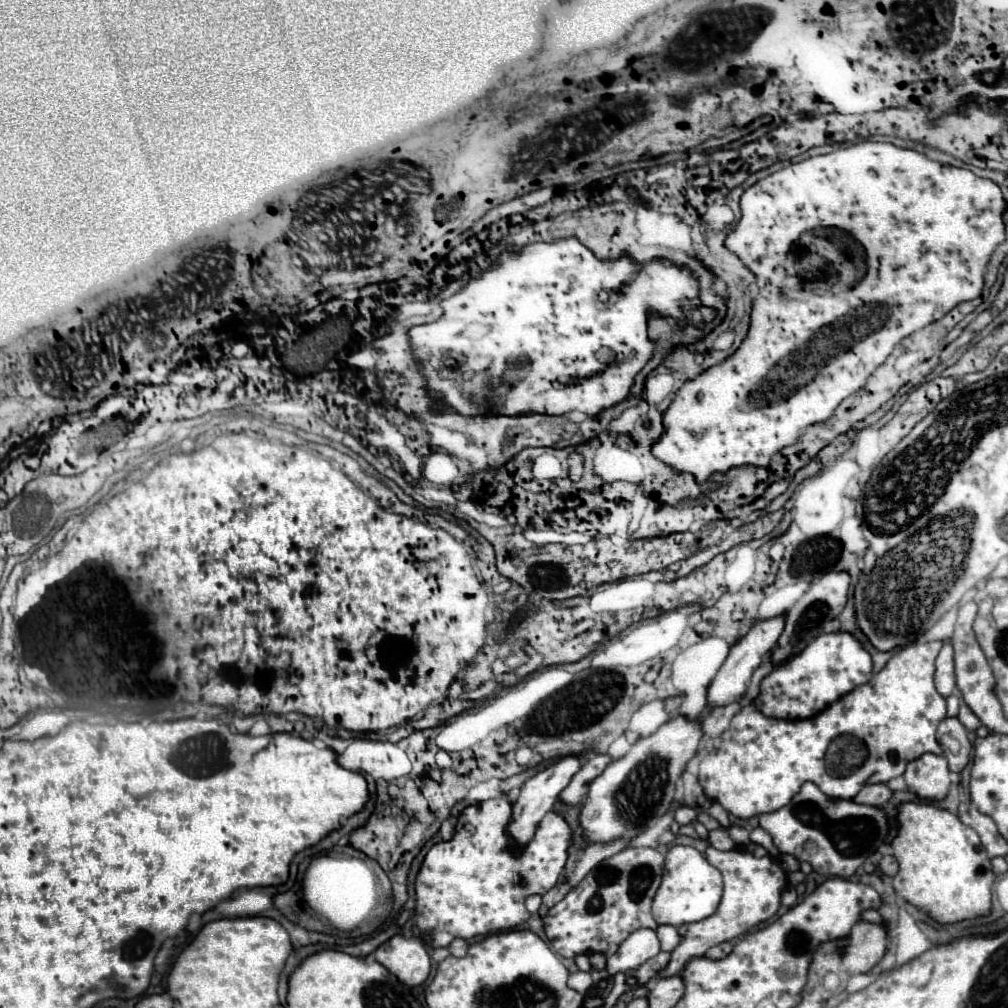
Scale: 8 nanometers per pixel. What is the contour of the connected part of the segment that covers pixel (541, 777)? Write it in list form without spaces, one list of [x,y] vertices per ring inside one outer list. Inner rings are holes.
[[[568,755],[568,757],[560,759],[558,763],[546,767],[544,771],[536,773],[532,779],[526,781],[526,785],[524,785],[522,791],[520,791],[520,797],[518,797],[516,803],[512,805],[512,817],[510,817],[510,823],[506,825],[506,833],[514,839],[516,849],[524,849],[524,847],[530,843],[530,839],[534,837],[534,833],[536,833],[536,829],[538,829],[538,823],[540,823],[542,817],[552,809],[552,805],[556,803],[560,791],[570,783],[572,775],[580,769],[582,759],[584,759],[584,757]]]

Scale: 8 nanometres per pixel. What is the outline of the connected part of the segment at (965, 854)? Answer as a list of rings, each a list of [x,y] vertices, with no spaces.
[[[904,803],[898,815],[900,831],[892,841],[900,871],[894,877],[898,897],[928,913],[940,925],[990,915],[994,871],[980,837],[956,815],[930,803]]]

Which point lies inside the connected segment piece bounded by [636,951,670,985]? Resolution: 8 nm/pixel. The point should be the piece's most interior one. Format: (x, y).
(650, 969)

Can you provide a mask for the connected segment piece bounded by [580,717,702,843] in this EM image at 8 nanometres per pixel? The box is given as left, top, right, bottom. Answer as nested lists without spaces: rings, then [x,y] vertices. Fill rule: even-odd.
[[[686,717],[670,719],[654,735],[638,739],[628,755],[610,763],[602,775],[590,783],[580,811],[582,839],[586,843],[610,843],[614,839],[640,835],[654,827],[656,821],[668,811],[674,797],[676,779],[694,757],[700,739],[700,723]]]

